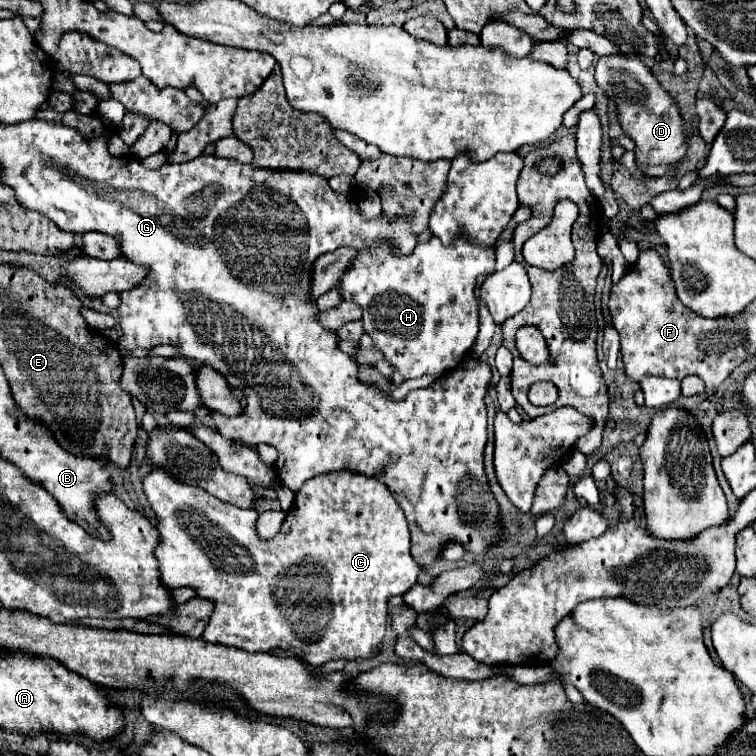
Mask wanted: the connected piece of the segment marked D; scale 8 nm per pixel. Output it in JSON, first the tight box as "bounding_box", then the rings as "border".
{"bounding_box":[595,56,687,166],"border":[[[609,56],[599,58],[595,64],[597,86],[617,102],[617,120],[625,136],[635,142],[637,166],[659,166],[679,162],[687,152],[687,134],[683,116],[671,94],[657,82],[651,70],[639,58]]]}

